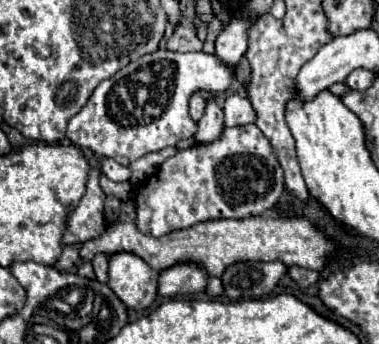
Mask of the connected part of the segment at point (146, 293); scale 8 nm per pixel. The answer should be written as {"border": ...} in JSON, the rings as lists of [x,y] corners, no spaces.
{"border":[[[129,252],[109,258],[109,288],[129,310],[145,310],[157,298],[159,274]]]}

